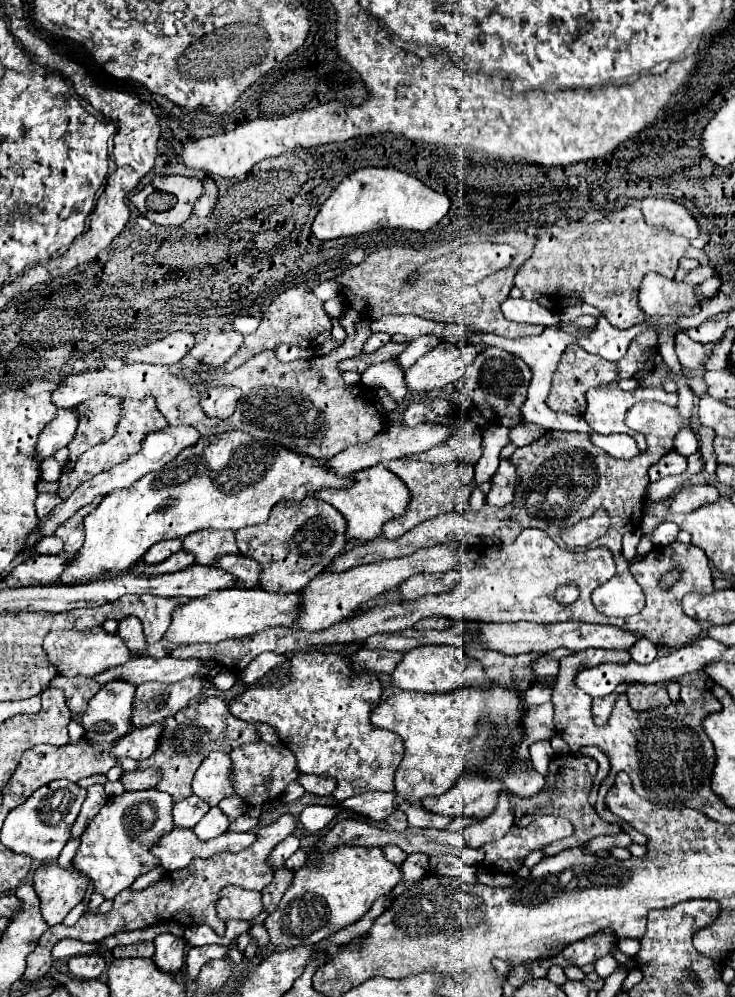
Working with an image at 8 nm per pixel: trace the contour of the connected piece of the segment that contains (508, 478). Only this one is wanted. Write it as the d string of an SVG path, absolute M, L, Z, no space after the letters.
M502 459L496 475L492 477L492 489L486 495L488 503L494 507L508 505L514 497L514 487L516 487L516 469L508 459Z

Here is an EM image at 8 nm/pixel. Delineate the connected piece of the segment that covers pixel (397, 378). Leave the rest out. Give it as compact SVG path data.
M396 357L388 359L388 361L380 363L380 365L372 365L370 369L366 369L362 373L362 383L364 385L370 385L370 383L382 385L382 387L386 387L390 391L390 395L394 399L402 399L408 393L408 389L404 385L404 373L398 367Z

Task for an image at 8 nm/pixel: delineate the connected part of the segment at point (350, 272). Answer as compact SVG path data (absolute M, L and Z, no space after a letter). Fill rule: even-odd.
M391 247L374 251L366 261L362 261L356 267L346 269L340 275L342 295L360 315L366 315L372 319L382 317L382 315L412 313L412 315L440 321L440 323L468 325L470 329L494 333L502 337L528 337L528 335L540 335L544 331L544 327L540 325L516 327L516 323L506 321L504 315L500 313L500 305L509 297L508 291L514 287L512 277L516 273L516 265L510 265L508 269L498 271L476 285L466 285L456 271L454 271L454 285L412 282L412 275L416 273L416 265L422 265L426 261L430 261L430 257L424 251L416 251L412 247Z

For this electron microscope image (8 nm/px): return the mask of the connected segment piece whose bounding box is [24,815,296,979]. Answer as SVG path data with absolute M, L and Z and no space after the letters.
M282 815L276 823L272 823L272 827L262 827L258 831L256 841L240 853L220 853L220 855L212 855L208 861L192 861L186 869L164 873L158 883L154 883L142 891L134 891L132 887L120 891L120 895L116 895L116 899L114 899L114 907L106 915L88 913L88 915L82 915L78 919L78 923L72 927L66 927L66 925L50 927L40 937L40 943L34 949L34 953L30 953L30 957L28 957L28 967L26 967L24 979L38 979L48 973L48 969L52 967L50 951L64 937L80 939L84 943L96 943L108 935L114 935L120 931L144 929L148 925L154 925L158 921L168 921L168 919L178 921L186 927L210 925L218 935L224 935L224 921L218 919L216 909L214 909L220 889L226 885L238 885L242 889L262 891L272 881L272 871L264 863L266 857L280 841L284 841L288 835L292 835L294 829L296 829L296 819L292 815Z

